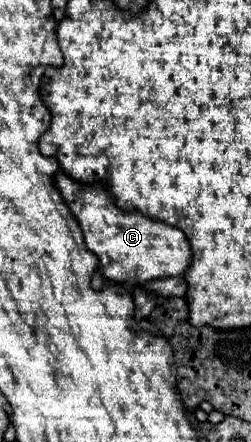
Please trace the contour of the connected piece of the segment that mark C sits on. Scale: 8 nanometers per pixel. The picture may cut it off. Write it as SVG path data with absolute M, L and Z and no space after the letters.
M58 171L54 175L54 185L58 187L64 203L76 217L78 225L84 231L84 239L88 249L98 257L98 271L92 277L92 287L102 289L104 281L114 281L118 285L144 285L152 279L184 275L190 265L192 251L188 247L188 239L180 229L170 225L162 225L160 221L152 221L144 215L120 211L102 185L82 185Z

